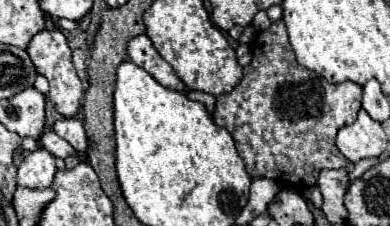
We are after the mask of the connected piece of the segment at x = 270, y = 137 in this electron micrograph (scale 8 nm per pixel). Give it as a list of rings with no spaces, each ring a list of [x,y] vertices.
[[[280,19],[256,35],[252,43],[252,63],[244,67],[242,81],[232,91],[216,97],[214,121],[216,125],[228,129],[228,133],[232,135],[238,155],[244,159],[246,171],[252,179],[268,177],[280,183],[290,183],[294,187],[308,189],[316,185],[318,173],[322,169],[340,169],[350,165],[348,159],[338,151],[334,139],[340,127],[356,121],[356,115],[360,111],[360,97],[362,87],[358,83],[344,81],[332,85],[314,71],[302,67],[294,57],[286,25]]]

